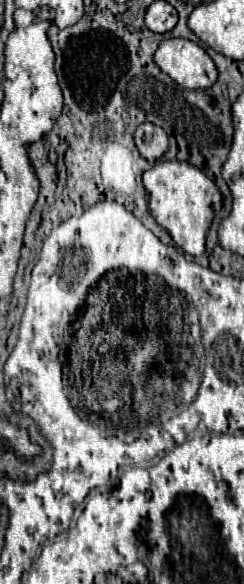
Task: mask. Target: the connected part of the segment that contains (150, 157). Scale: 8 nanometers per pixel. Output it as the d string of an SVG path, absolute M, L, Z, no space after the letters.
M145 122L135 130L135 144L139 154L149 162L155 164L167 150L167 134L161 126Z

